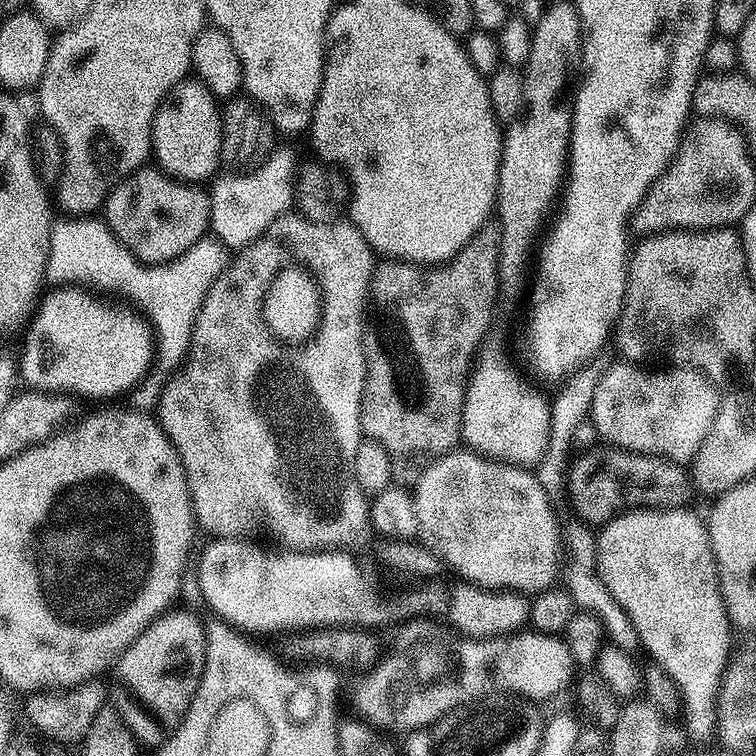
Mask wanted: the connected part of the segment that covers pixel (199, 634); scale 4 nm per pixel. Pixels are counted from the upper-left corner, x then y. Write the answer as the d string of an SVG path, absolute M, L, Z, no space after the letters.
M176 611L165 612L150 627L142 630L138 638L134 638L134 642L120 655L120 659L114 665L116 677L113 678L112 684L110 680L111 703L122 718L122 722L126 722L133 738L141 745L159 746L176 731L176 727L188 712L204 673L204 624L192 612Z

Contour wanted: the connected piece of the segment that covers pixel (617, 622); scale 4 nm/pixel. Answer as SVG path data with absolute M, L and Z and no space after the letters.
M583 522L565 523L562 528L562 587L574 598L577 609L590 612L600 619L604 627L607 643L613 648L621 648L633 654L641 651L638 630L630 622L630 614L614 602L614 594L606 590L606 582L596 569L596 536L593 529Z

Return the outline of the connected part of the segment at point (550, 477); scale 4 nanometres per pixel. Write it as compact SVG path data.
M596 362L580 364L573 371L576 373L557 390L556 397L554 395L551 397L550 442L546 446L546 454L534 468L538 482L542 482L542 486L550 494L563 493L565 491L570 457L574 452L572 446L574 433L578 430L578 426L582 426L589 419L592 403L594 402L594 390L600 381L601 371L601 365L596 365Z

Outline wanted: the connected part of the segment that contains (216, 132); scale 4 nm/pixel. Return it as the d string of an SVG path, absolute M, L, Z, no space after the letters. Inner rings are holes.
M195 78L179 80L152 119L152 151L163 171L177 180L204 182L217 175L221 167L222 108L218 97ZM217 104L217 105L216 105ZM157 160L157 161L156 161ZM208 176L208 177L207 177Z

